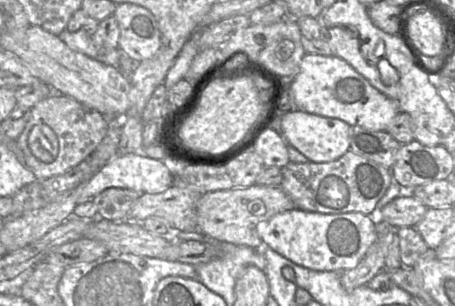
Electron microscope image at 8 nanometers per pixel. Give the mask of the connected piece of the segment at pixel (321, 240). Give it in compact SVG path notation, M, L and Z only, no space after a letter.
M293 208L257 226L263 243L293 263L315 271L347 271L361 261L377 240L376 225L362 213L321 214Z

